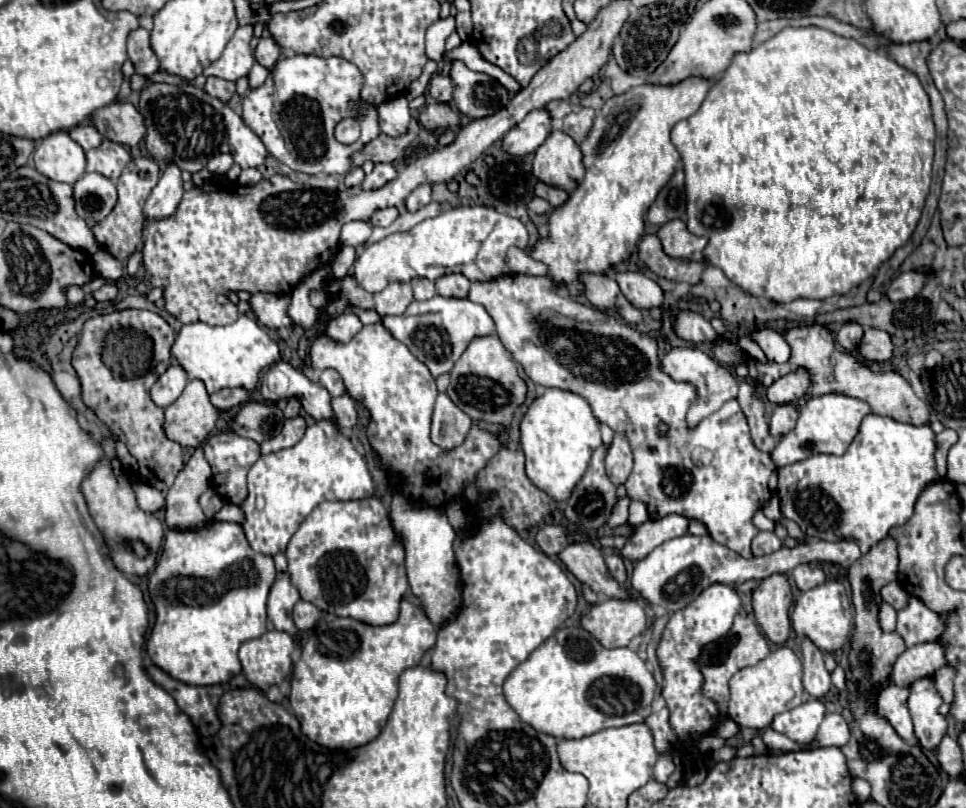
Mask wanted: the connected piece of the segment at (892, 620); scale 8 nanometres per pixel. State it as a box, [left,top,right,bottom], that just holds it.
[878,604,896,632]

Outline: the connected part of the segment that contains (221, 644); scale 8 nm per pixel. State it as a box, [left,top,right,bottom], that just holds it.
[146,522,276,686]

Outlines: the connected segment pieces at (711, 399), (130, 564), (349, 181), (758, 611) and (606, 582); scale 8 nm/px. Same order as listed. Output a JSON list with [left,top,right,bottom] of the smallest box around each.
[[662,346,738,426],[82,440,164,576],[344,168,364,188],[752,574,792,644],[560,542,630,598]]

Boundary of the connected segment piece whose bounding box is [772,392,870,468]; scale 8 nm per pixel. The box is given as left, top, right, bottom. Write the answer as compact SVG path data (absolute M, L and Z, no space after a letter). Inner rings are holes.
M824 394L824 396L810 396L800 408L800 418L788 434L782 434L776 442L776 448L772 450L774 462L782 468L800 460L810 458L812 454L826 452L826 454L844 454L854 440L860 420L870 414L870 408L866 402L844 396L844 394Z

